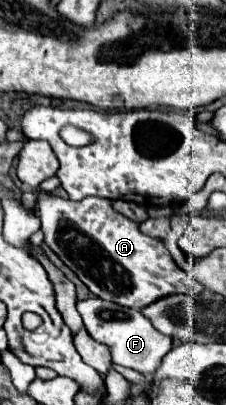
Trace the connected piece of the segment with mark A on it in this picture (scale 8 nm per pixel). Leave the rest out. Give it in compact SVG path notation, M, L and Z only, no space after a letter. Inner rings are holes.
M38 193L38 209L44 243L78 275L94 297L140 311L174 293L196 297L204 291L202 283L190 279L174 263L162 241L140 233L138 225L114 211L108 199L86 197L82 201L70 201L52 193Z

